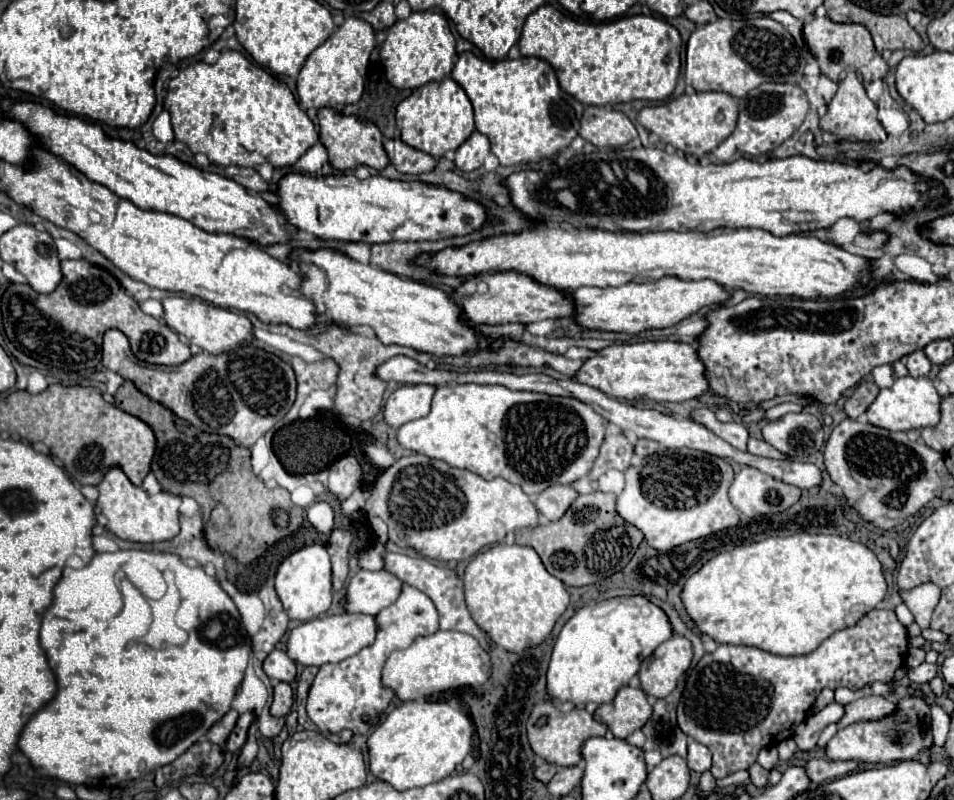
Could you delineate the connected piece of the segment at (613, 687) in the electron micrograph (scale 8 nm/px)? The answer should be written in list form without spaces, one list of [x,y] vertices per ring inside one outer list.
[[[623,596],[623,598],[611,598],[593,604],[583,606],[577,610],[567,624],[561,628],[557,642],[553,646],[553,654],[549,660],[547,670],[547,694],[559,702],[571,702],[575,706],[595,702],[595,704],[607,704],[615,698],[617,690],[625,686],[637,672],[641,662],[665,640],[673,636],[673,630],[669,626],[669,620],[661,608],[651,604],[643,596]]]

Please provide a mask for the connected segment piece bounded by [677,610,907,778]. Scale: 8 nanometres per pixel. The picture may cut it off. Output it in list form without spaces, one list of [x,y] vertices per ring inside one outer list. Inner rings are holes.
[[[871,610],[855,626],[833,632],[827,640],[819,644],[817,650],[803,656],[775,656],[751,646],[719,644],[713,654],[705,654],[699,664],[689,672],[681,702],[677,706],[677,724],[693,740],[705,744],[713,754],[711,774],[715,778],[725,778],[737,770],[747,770],[761,748],[777,744],[793,736],[795,726],[799,726],[807,712],[811,710],[817,694],[823,688],[845,686],[849,690],[861,690],[873,682],[893,680],[895,670],[903,664],[903,654],[907,652],[907,630],[897,620],[893,610]]]

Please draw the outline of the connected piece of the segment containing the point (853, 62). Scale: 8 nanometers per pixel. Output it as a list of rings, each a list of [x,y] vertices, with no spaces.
[[[821,16],[821,18],[813,18],[813,20],[805,22],[803,36],[805,36],[805,42],[807,42],[811,54],[819,62],[821,74],[825,74],[827,78],[831,78],[835,82],[839,80],[839,74],[845,68],[849,68],[849,66],[859,68],[861,64],[865,64],[865,62],[875,58],[875,46],[873,46],[871,34],[861,24],[853,24],[853,22],[849,22],[849,24],[835,24],[827,16]]]

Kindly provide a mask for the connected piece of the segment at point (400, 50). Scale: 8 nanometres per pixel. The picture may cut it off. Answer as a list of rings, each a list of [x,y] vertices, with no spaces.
[[[411,12],[409,18],[397,20],[389,30],[379,50],[385,78],[395,88],[419,88],[427,82],[447,78],[453,70],[457,52],[449,22],[437,12]]]

